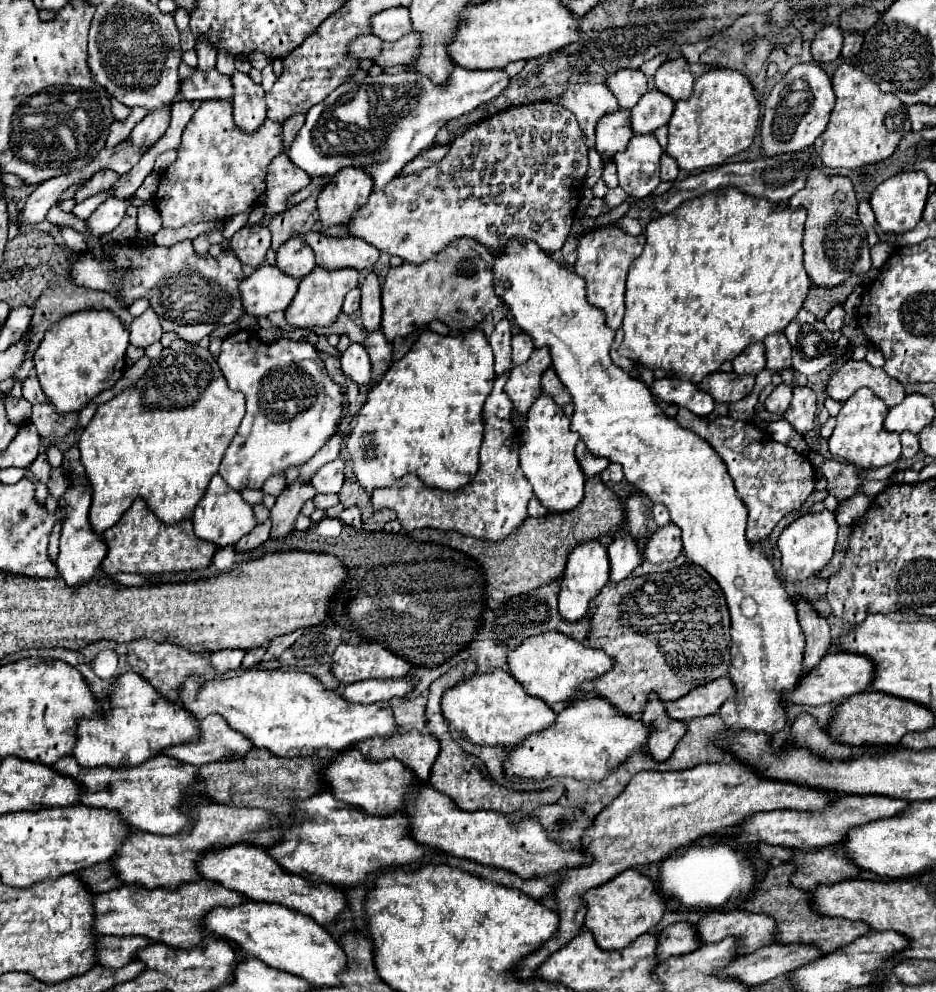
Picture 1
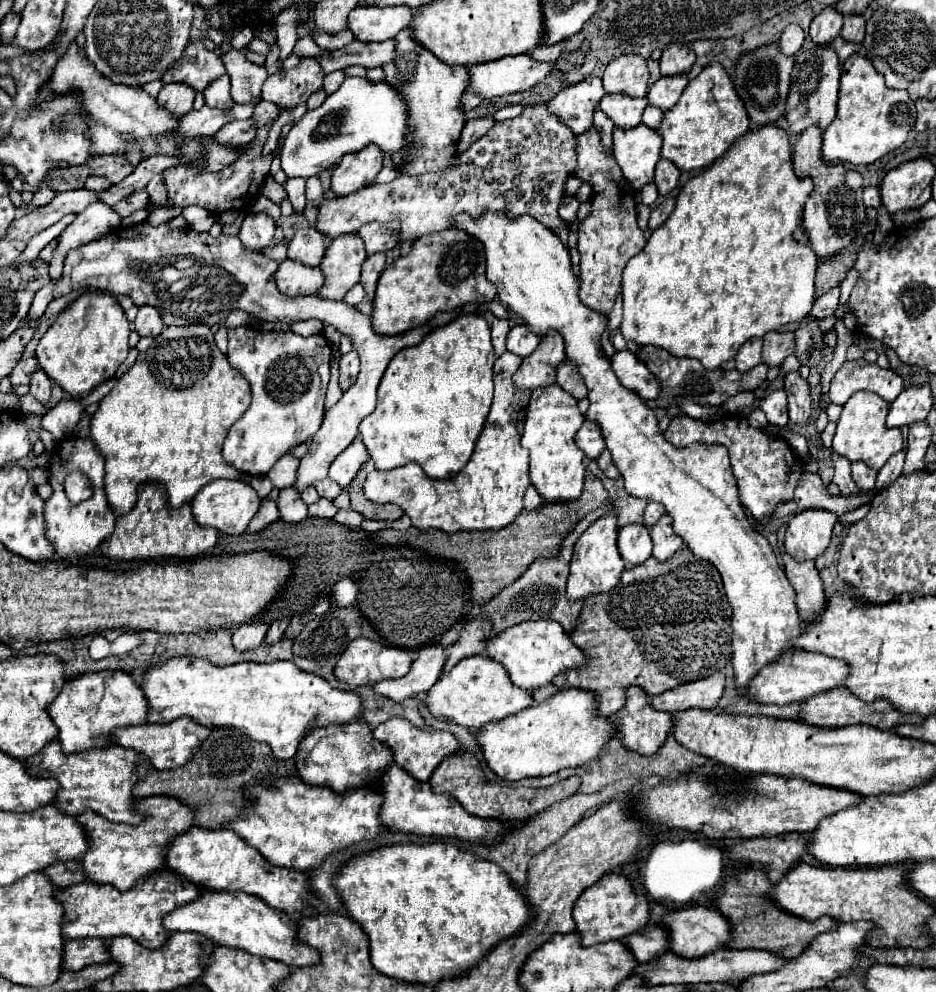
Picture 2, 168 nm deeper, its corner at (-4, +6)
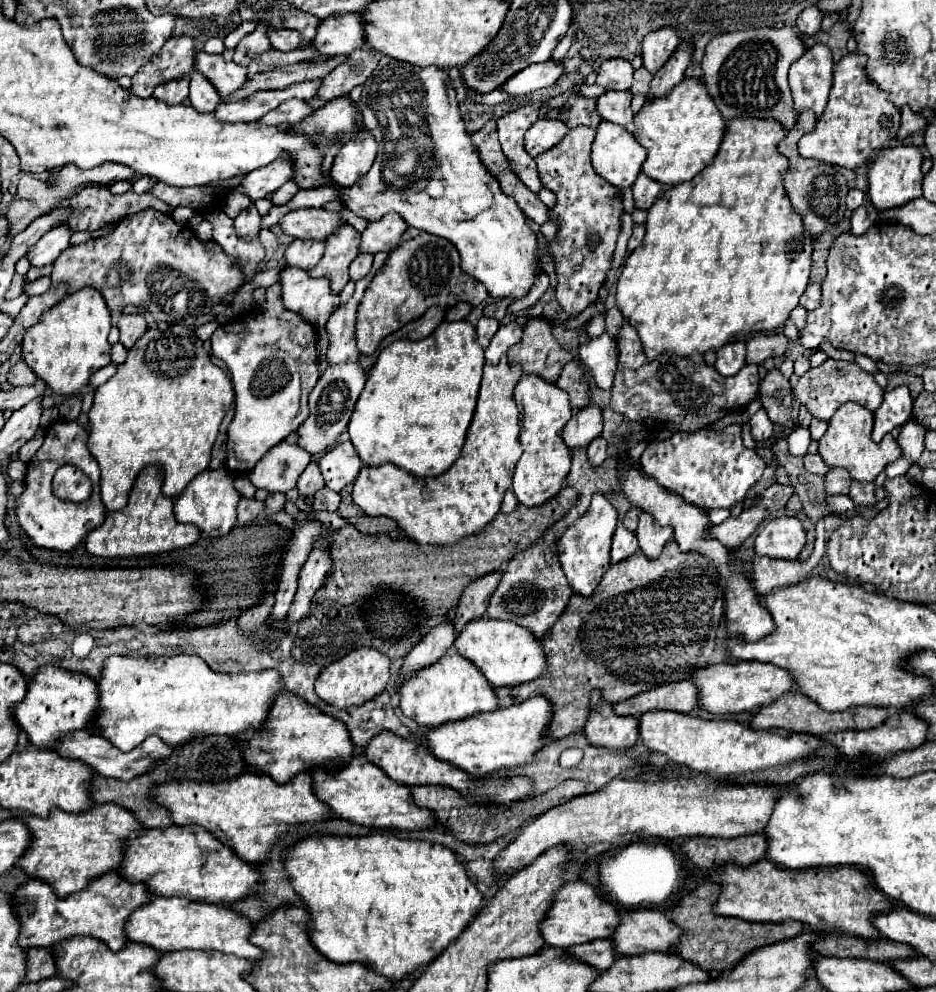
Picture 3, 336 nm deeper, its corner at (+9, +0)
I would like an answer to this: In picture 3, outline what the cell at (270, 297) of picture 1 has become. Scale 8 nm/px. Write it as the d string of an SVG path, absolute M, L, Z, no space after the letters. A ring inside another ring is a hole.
M287 267L281 271L283 303L287 309L299 313L315 329L325 329L327 319L339 307L339 295L331 291L327 277L313 279L307 271Z

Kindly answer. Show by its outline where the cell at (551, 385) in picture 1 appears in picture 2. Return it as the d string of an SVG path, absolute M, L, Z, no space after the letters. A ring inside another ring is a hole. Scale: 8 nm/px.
M562 361L556 369L556 383L568 391L574 399L584 399L586 397L586 385L584 381L578 377L578 373L574 373L574 367L568 361Z

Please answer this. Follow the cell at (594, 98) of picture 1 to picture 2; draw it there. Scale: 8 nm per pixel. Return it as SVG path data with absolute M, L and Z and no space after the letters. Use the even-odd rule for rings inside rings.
M588 77L576 85L564 87L554 99L550 99L550 109L570 125L576 135L586 133L592 127L592 115L598 101L604 95L602 79Z

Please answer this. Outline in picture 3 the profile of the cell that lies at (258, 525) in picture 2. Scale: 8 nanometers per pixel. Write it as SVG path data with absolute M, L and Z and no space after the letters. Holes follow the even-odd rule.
M243 497L243 499L239 501L239 505L237 505L237 523L239 523L239 525L245 525L245 523L257 519L263 509L265 509L265 503L263 503L263 501Z

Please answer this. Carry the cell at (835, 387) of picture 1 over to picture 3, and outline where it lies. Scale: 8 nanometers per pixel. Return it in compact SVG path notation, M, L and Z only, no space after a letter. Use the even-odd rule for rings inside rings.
M827 359L823 365L807 371L803 377L799 377L797 385L793 387L793 395L795 395L795 403L799 401L799 405L807 407L807 411L821 421L829 421L833 417L833 413L849 401L855 401L863 407L867 407L869 411L875 411L881 401L883 401L883 389L875 383L875 377L865 373L857 363L847 363L847 361L833 361Z

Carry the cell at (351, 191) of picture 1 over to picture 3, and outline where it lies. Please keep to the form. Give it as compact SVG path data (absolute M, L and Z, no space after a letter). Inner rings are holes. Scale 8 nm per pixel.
M363 127L361 131L351 135L351 139L339 149L331 167L331 179L341 187L351 187L361 175L371 169L375 155L375 137Z

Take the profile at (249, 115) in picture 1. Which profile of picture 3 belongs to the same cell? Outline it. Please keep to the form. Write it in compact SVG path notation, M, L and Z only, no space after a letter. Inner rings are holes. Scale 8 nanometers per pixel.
M205 51L195 53L195 71L203 73L219 91L221 97L231 95L247 79L247 69L237 63L225 63L221 55L209 55Z

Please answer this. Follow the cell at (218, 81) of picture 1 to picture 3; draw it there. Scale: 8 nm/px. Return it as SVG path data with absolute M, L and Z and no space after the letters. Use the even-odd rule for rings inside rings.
M169 37L165 47L153 55L145 67L131 77L131 93L137 97L151 97L153 89L171 79L195 73L195 47L191 37Z

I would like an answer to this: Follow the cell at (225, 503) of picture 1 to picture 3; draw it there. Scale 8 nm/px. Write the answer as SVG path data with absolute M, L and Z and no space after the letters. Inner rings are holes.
M219 467L219 469L207 469L203 473L199 473L187 487L185 491L181 491L175 499L175 519L179 523L193 523L197 525L203 533L207 533L209 537L219 537L231 531L231 527L235 525L235 507L241 499L241 495L237 493L237 489L233 487L235 475L227 469L227 467Z

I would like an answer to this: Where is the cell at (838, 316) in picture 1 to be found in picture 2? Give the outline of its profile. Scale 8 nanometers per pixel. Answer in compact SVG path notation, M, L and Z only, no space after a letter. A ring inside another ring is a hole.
M832 289L830 293L824 293L822 297L816 299L816 303L814 303L814 307L812 307L810 313L816 319L824 319L824 317L834 315L836 309L838 309L838 305L840 305L840 289Z

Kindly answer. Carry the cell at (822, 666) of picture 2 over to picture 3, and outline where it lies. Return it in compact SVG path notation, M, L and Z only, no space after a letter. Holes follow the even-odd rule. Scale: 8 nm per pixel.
M735 661L735 663L715 663L701 667L693 673L691 681L697 687L699 709L707 713L741 713L755 711L765 703L781 697L795 689L795 683L789 671L779 669L775 665L759 663L759 661Z

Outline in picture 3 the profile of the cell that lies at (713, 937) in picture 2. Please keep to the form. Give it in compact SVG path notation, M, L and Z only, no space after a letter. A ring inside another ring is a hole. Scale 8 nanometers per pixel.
M635 909L621 917L613 931L613 949L617 955L635 955L649 951L669 951L681 937L681 929L671 923L665 913L651 909Z

